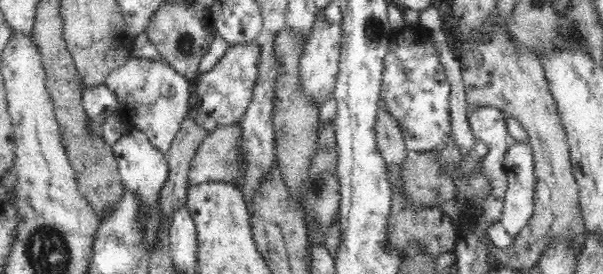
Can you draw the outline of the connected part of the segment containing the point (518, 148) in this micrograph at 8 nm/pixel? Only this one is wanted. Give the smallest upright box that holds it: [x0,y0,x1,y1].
[500,141,535,239]

